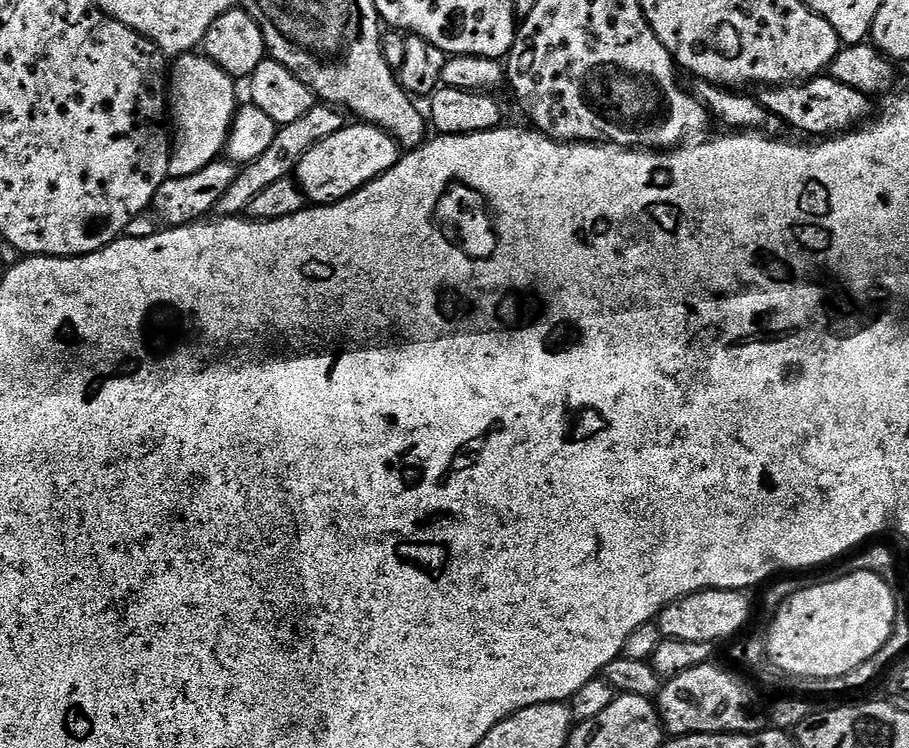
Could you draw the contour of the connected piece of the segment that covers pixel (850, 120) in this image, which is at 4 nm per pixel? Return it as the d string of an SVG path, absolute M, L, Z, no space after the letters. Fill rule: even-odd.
M831 74L813 76L798 84L764 86L755 93L755 97L758 103L766 106L766 110L770 110L770 114L777 116L789 129L797 128L805 132L808 138L831 138L851 132L873 115L873 101L869 97L858 90L850 90L850 86L842 86L842 82L838 82Z

